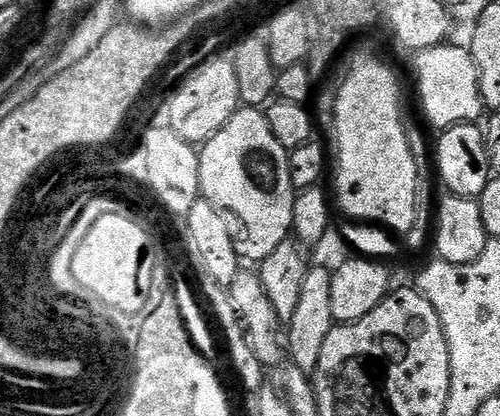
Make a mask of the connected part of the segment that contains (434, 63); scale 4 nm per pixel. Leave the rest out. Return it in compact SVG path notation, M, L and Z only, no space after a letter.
M450 46L430 47L413 56L414 71L418 74L418 95L422 98L427 121L437 129L454 127L458 123L477 124L484 112L476 61L465 46Z

